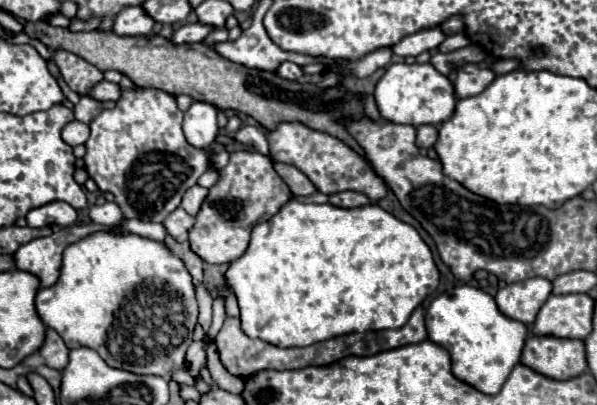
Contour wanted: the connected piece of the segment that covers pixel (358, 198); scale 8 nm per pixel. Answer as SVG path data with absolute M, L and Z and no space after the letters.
M354 190L336 192L336 194L330 196L330 202L340 206L340 208L356 208L360 204L370 204L370 200L362 192L354 192Z

